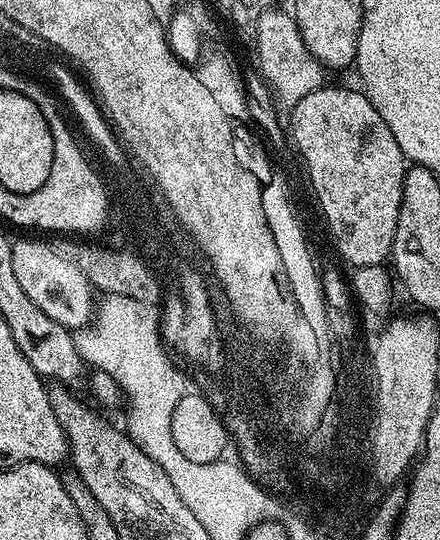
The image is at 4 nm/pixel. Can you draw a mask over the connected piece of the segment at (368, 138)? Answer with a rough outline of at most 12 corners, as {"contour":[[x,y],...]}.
{"contour":[[359,89],[292,125],[344,254],[385,265],[406,159]]}

